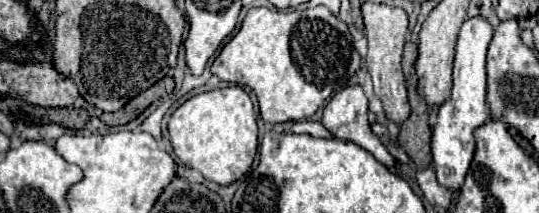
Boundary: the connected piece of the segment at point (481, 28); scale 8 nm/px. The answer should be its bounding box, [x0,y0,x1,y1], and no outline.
[431,18,493,190]

